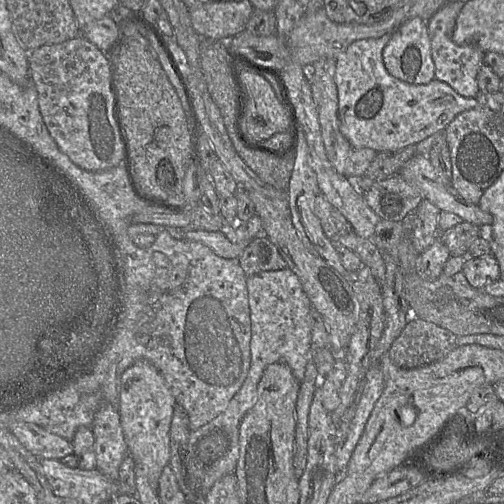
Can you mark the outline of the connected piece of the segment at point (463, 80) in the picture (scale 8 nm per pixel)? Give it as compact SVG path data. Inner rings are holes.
M453 1L442 6L428 21L432 59L434 60L435 78L447 83L458 94L466 98L475 98L480 94L477 73L484 64L485 52L476 46L458 45L452 40L457 17L464 2Z

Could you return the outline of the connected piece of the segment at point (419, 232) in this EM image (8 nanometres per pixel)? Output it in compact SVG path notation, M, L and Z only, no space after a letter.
M422 199L415 210L412 227L412 244L414 249L423 253L440 233L438 217L441 210L427 199Z

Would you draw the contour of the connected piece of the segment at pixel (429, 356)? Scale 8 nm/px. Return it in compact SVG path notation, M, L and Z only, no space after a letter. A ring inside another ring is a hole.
M411 316L388 355L399 368L414 369L443 359L457 346L456 338L443 327Z

